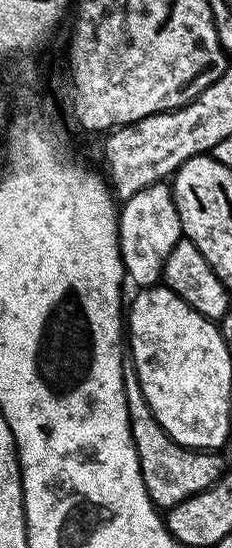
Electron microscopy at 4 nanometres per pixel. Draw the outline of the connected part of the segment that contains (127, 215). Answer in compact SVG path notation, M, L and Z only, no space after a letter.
M170 184L145 187L122 202L119 209L119 254L123 260L126 280L135 287L158 285L163 280L165 259L183 237L181 219L177 215Z

